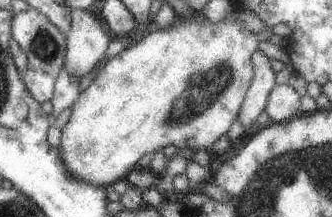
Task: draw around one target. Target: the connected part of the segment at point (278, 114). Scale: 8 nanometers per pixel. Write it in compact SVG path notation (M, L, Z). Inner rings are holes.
M275 84L266 99L265 114L273 122L289 121L299 115L299 100L297 91L289 84Z

